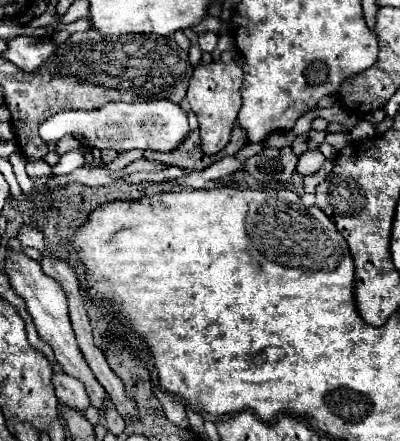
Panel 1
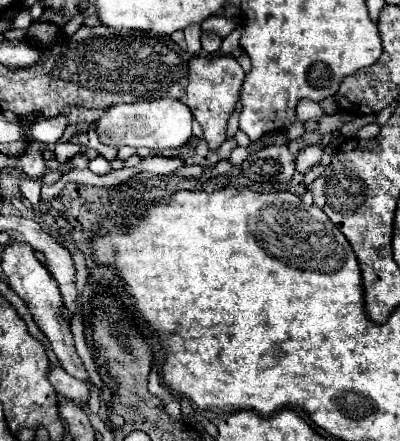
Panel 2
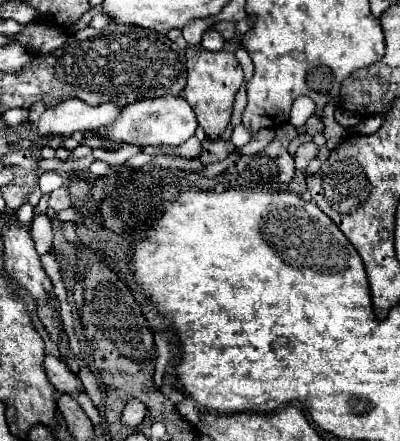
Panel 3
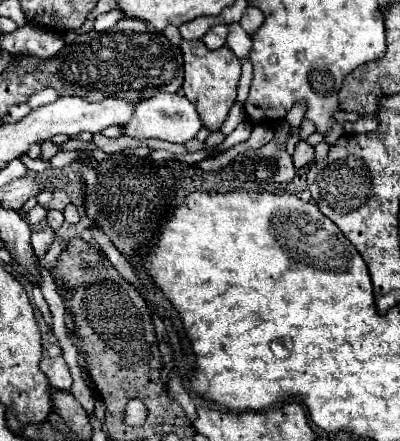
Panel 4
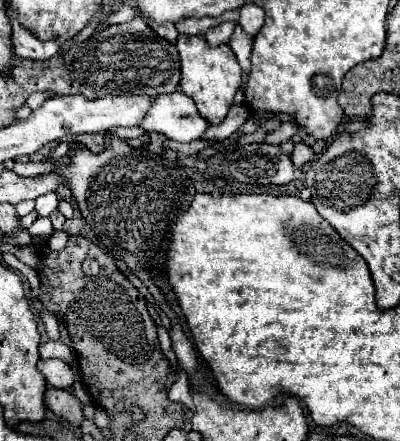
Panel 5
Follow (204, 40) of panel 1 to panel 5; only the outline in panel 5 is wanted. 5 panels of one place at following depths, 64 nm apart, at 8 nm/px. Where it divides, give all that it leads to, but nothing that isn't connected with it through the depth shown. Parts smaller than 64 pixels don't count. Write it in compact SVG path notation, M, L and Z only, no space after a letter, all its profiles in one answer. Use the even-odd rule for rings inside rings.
M222 22L222 24L214 26L214 28L210 28L210 30L204 34L204 38L206 38L206 42L208 42L210 46L224 44L224 42L230 40L234 26L236 26L236 22Z

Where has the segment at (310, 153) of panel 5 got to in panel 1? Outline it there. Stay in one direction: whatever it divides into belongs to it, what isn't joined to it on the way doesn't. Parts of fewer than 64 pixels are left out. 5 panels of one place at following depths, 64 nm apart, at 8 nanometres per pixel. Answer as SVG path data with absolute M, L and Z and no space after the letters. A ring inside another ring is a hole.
M310 150L310 152L306 152L306 154L300 156L296 170L298 170L298 174L308 176L308 174L316 174L322 168L322 164L324 164L322 152L320 150Z

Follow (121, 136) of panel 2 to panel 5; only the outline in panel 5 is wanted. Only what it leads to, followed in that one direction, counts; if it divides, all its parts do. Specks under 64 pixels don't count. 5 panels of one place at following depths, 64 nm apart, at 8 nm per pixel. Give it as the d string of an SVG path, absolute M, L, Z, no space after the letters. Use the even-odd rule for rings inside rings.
M172 92L164 96L156 96L152 108L140 122L140 128L150 134L164 134L168 140L176 142L192 142L198 140L208 122L196 110L196 104L184 92Z

